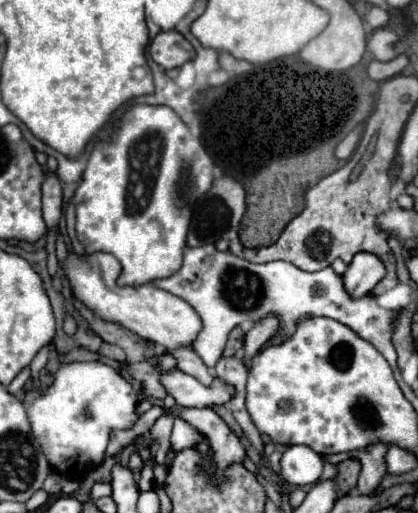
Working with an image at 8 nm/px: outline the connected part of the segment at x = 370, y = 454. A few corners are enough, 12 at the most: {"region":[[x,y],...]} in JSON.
{"region":[[386,444],[366,450],[322,456],[338,464],[346,458],[362,462],[358,492],[376,492],[386,474]]}

